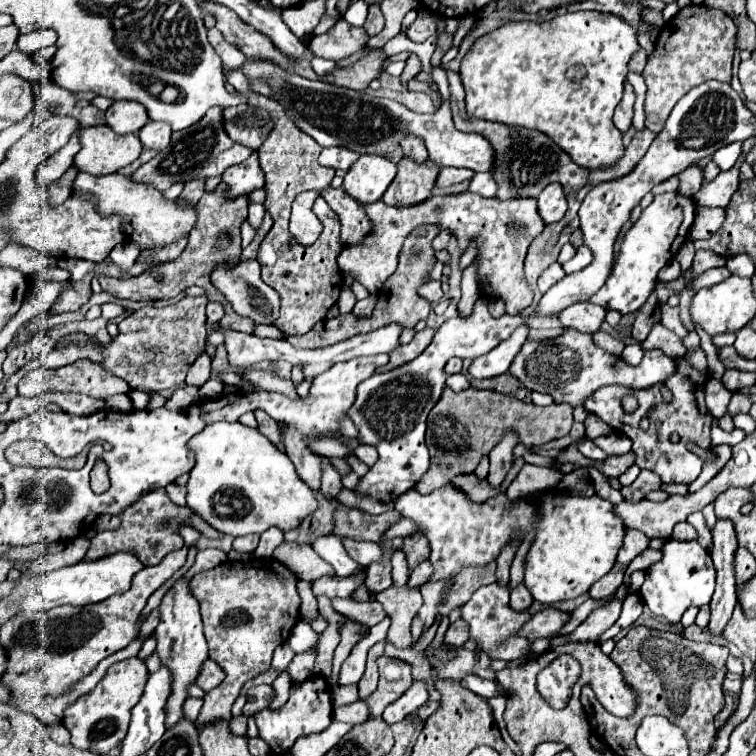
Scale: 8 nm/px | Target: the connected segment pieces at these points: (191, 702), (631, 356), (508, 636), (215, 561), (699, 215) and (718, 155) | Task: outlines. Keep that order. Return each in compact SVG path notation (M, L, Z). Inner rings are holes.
M188 697L188 701L184 703L184 715L194 721L200 713L200 705L202 705L202 699L194 699L194 697Z
M638 343L626 345L621 355L621 358L630 365L638 365L642 361L642 357L644 357L644 351L642 351L642 347Z
M498 583L480 587L472 599L462 607L462 619L470 625L470 637L478 641L478 647L492 659L504 659L504 661L514 661L526 655L530 641L524 641L524 637L518 637L516 631L520 629L520 625L524 625L524 621L530 619L530 615L526 611L518 613L512 611L508 605L508 595L510 591Z
M204 549L204 551L198 551L198 555L196 555L196 563L186 571L184 577L190 581L196 573L206 571L206 569L212 569L212 567L224 563L224 561L226 561L226 553L220 551L220 549Z
M698 207L696 209L696 219L690 229L690 239L708 239L720 229L724 223L724 209L708 209L708 207Z
M730 143L730 145L722 147L722 149L718 149L712 155L712 161L718 163L718 167L722 171L728 171L728 169L732 169L736 165L736 161L738 161L740 155L742 155L742 143Z

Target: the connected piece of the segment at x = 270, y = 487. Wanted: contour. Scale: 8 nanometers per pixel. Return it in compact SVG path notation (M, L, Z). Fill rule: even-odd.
M216 423L208 425L202 433L192 437L188 443L196 453L196 465L190 471L188 481L188 507L200 515L208 525L218 529L220 533L228 533L232 537L248 535L248 533L264 533L270 527L278 527L280 531L296 529L304 517L314 513L320 503L314 497L314 491L296 477L294 465L282 451L278 451L266 437L260 437L258 429L244 427L240 423Z

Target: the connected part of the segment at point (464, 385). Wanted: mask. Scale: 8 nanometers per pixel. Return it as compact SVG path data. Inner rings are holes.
M456 373L456 375L448 375L448 379L446 379L446 387L452 389L454 393L458 393L458 391L468 389L468 387L470 387L470 381L468 381L462 373Z

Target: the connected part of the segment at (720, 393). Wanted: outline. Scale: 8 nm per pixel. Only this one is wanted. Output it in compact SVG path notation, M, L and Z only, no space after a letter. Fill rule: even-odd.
M713 377L706 382L704 391L708 410L714 417L721 418L727 411L732 393L722 385L720 380Z

